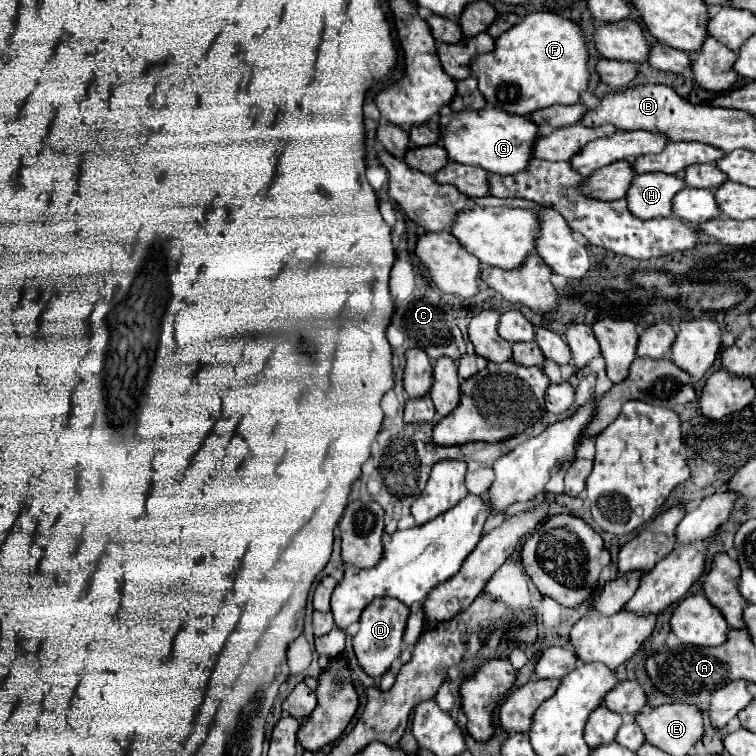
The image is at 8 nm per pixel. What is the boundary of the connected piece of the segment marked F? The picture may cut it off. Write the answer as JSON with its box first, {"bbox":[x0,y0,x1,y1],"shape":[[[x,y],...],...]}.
{"bbox":[472,11,590,115],"shape":[[[537,11],[500,35],[492,53],[478,55],[472,61],[472,71],[490,107],[500,107],[516,115],[530,115],[550,105],[578,103],[580,93],[588,89],[590,81],[588,57],[590,51],[584,33],[574,21],[551,11]]]}

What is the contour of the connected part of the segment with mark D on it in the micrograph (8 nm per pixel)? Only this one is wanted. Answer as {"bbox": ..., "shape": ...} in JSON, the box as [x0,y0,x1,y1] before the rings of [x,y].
{"bbox":[352,597,410,681],"shape":[[[378,597],[364,609],[360,617],[360,631],[352,639],[352,645],[354,645],[354,655],[358,659],[358,665],[364,669],[368,677],[374,677],[378,681],[390,669],[394,659],[398,659],[400,641],[402,641],[408,615],[410,615],[410,609],[390,597]]]}

